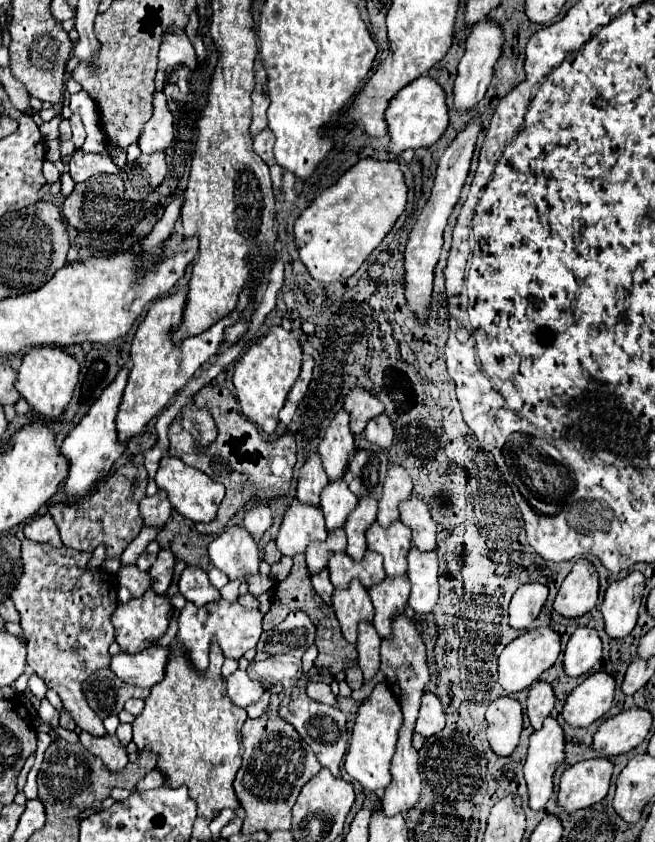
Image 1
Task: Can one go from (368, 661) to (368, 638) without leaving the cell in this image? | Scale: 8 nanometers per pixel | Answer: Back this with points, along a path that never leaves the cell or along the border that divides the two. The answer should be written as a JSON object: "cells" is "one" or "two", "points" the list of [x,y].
{"cells":"one","points":[[365,650]]}

